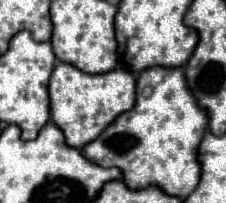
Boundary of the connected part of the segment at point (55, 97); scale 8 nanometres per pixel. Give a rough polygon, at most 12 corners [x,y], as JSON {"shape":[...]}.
{"shape":[[59,63],[51,119],[85,147],[135,105],[127,67],[89,75]]}

